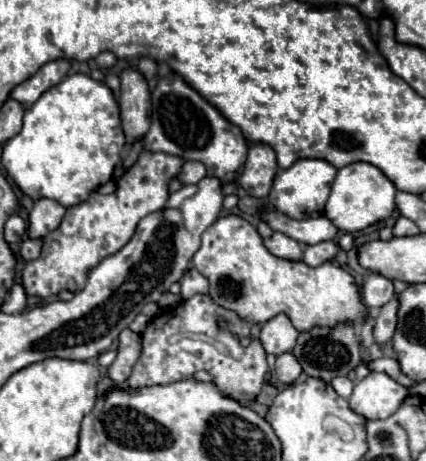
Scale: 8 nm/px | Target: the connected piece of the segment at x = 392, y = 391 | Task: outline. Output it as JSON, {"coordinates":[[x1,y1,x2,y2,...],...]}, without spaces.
{"coordinates":[[369,372,361,382,355,384,349,398,349,408,367,420,385,420,407,396,409,390,397,384,389,374]]}

